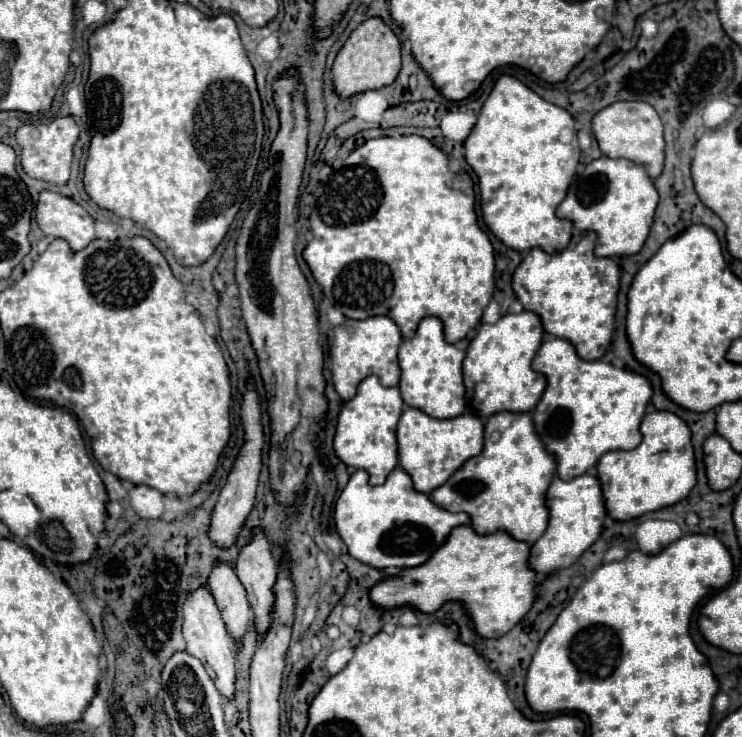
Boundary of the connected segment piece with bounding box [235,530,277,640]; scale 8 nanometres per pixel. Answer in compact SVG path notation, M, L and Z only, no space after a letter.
M253 530L253 540L241 550L239 558L237 558L237 568L235 574L239 578L239 582L243 584L247 598L249 598L249 606L253 610L255 616L255 628L257 628L257 640L263 640L267 630L271 628L271 612L273 612L273 602L275 602L275 594L273 594L273 586L277 582L277 562L271 556L271 544L267 542L265 534L261 530Z

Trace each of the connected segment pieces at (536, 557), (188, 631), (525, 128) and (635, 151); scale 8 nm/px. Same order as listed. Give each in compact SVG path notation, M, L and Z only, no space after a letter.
M593 472L571 480L561 480L555 476L547 492L547 508L551 514L549 526L531 548L531 568L539 574L571 566L599 538L603 520L607 516L601 482Z
M199 588L187 598L183 606L183 638L187 642L187 652L201 660L219 694L223 696L223 702L231 702L235 694L235 652L209 588Z
M501 76L463 146L467 164L479 178L481 210L489 230L519 252L531 248L543 248L549 254L565 250L573 222L557 218L555 208L565 198L581 156L573 116L537 96L517 78Z
M615 102L593 118L593 134L599 142L599 148L609 158L629 158L637 164L647 166L647 174L657 178L665 162L665 140L663 140L663 122L647 102Z

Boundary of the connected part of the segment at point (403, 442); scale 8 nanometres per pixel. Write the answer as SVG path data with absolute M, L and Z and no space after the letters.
M407 408L397 426L399 464L413 478L415 490L433 492L443 486L457 468L483 450L483 420L475 412L465 412L457 418L437 420L419 408Z

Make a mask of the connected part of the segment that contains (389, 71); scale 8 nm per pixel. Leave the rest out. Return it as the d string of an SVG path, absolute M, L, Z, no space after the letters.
M369 18L363 24L359 24L347 42L341 46L335 62L333 62L333 84L335 92L341 98L349 98L359 92L367 90L379 90L383 86L393 84L401 70L401 44L393 30L385 26L381 18Z

